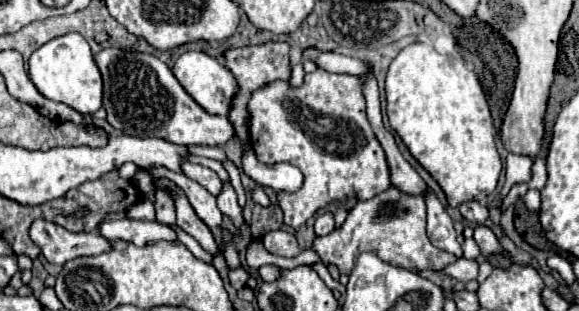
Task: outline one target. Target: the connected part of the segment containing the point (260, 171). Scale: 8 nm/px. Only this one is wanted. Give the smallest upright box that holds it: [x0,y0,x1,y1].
[242,143,304,191]

